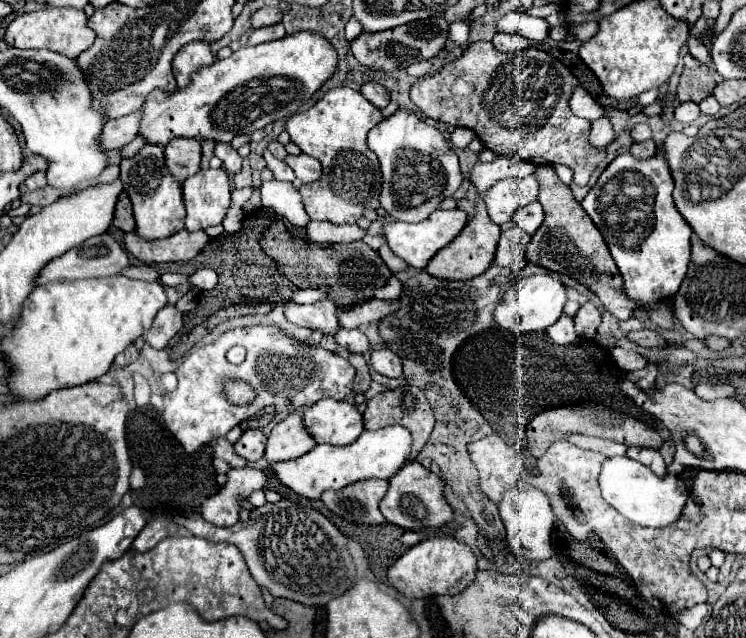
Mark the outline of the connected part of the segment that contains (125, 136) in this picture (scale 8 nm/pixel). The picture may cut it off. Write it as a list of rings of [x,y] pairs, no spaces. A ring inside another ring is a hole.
[[[140,111],[118,117],[118,119],[110,119],[104,125],[104,133],[102,133],[104,145],[102,147],[106,151],[120,149],[120,147],[128,145],[138,135],[138,129],[140,129]]]

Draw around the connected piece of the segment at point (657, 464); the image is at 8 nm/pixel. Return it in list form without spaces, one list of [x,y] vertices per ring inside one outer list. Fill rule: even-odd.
[[[630,447],[628,449],[628,457],[634,461],[640,461],[642,465],[650,467],[656,475],[664,475],[666,473],[666,465],[662,455],[656,449],[642,449],[642,447]]]

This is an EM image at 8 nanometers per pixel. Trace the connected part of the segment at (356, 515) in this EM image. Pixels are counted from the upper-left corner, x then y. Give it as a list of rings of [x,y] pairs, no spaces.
[[[370,479],[352,483],[340,491],[324,491],[322,501],[324,505],[352,523],[362,525],[382,525],[386,523],[384,515],[378,509],[380,499],[386,495],[388,481],[384,479]]]

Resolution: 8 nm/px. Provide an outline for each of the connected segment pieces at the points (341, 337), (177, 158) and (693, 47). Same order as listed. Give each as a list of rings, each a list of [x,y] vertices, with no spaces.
[[[340,327],[334,339],[336,339],[338,345],[342,345],[344,349],[348,349],[348,351],[352,351],[352,353],[366,353],[366,351],[370,349],[368,339],[366,339],[364,333],[360,333],[358,329],[348,331],[348,329],[342,329],[342,327]]]
[[[172,139],[164,147],[166,153],[166,165],[170,173],[186,181],[200,169],[200,141],[198,139]]]
[[[691,36],[689,39],[689,53],[703,64],[706,64],[710,59],[707,47],[698,41],[697,36]]]

